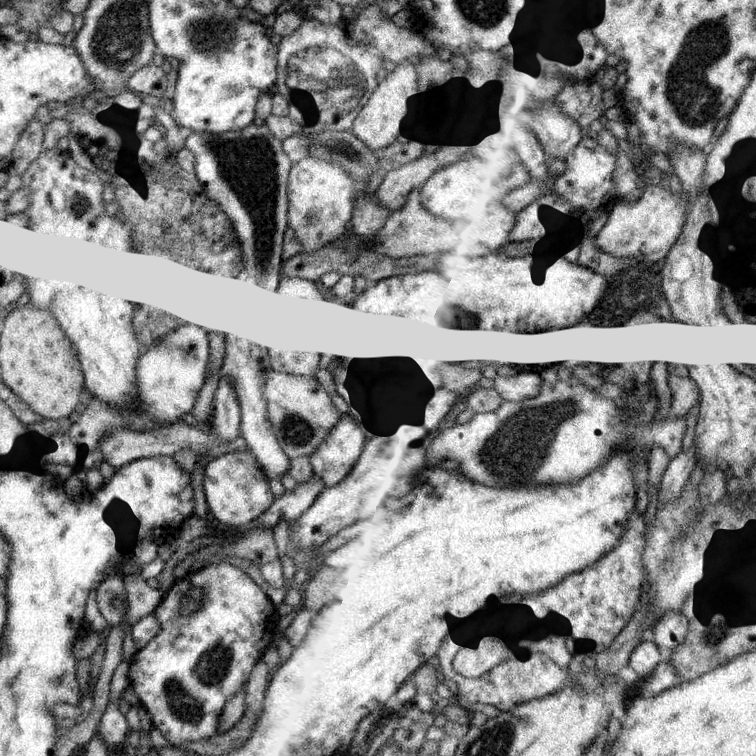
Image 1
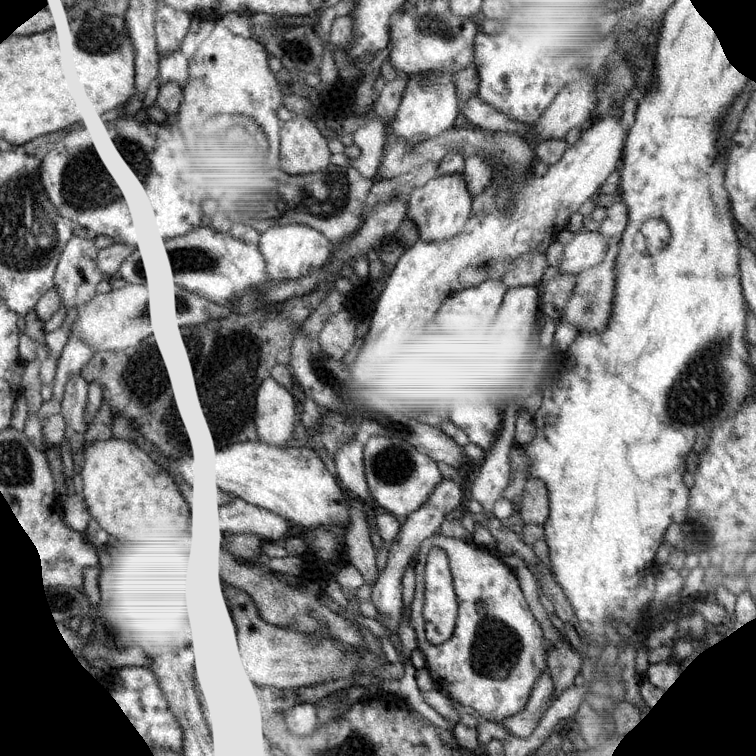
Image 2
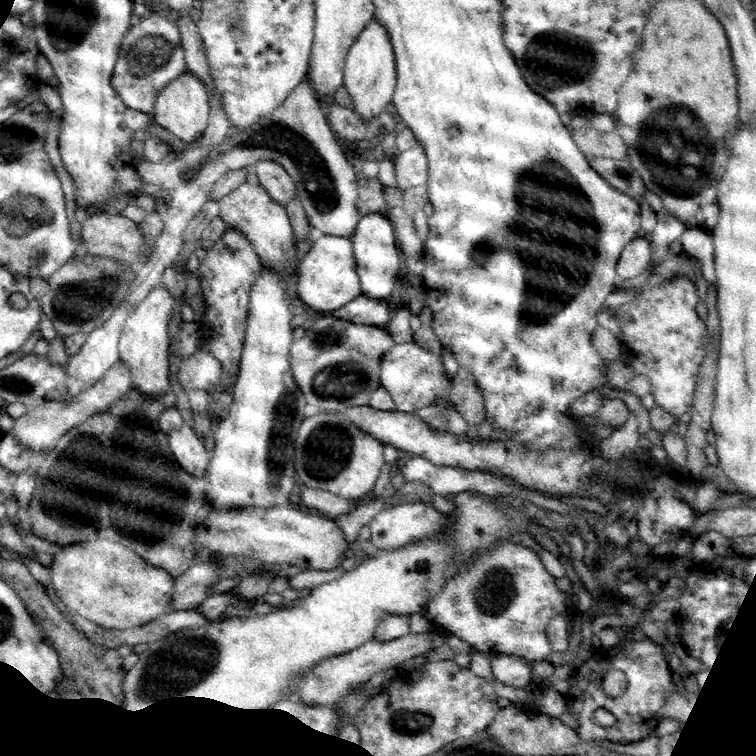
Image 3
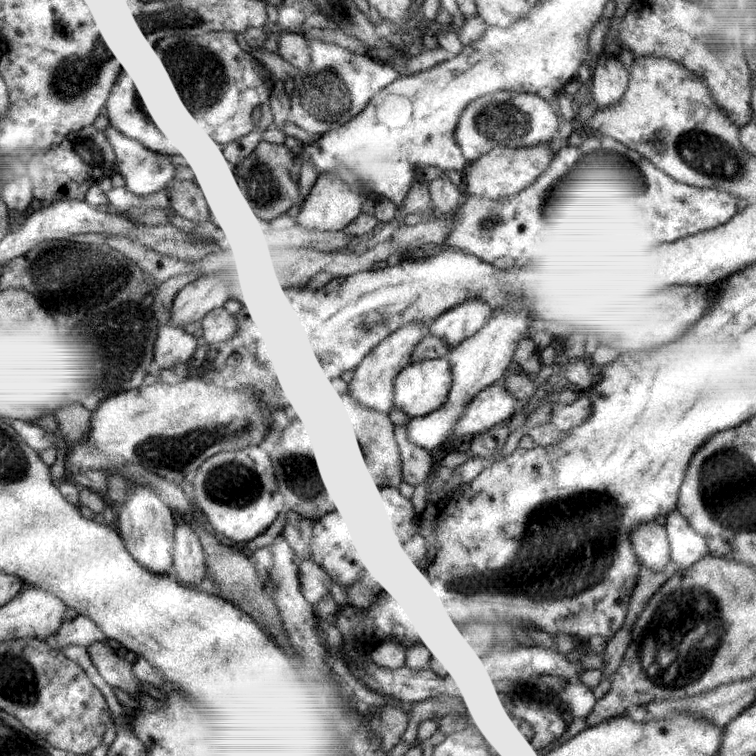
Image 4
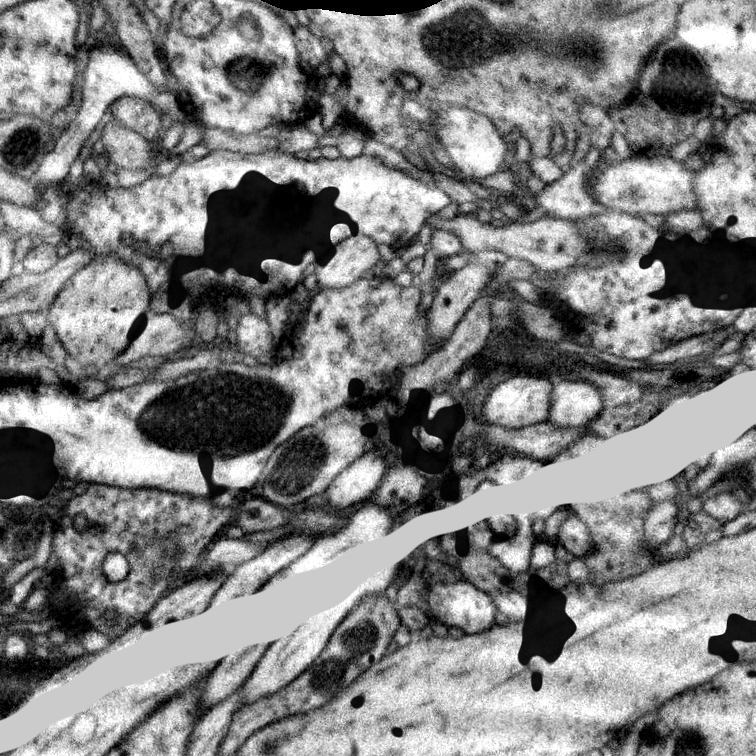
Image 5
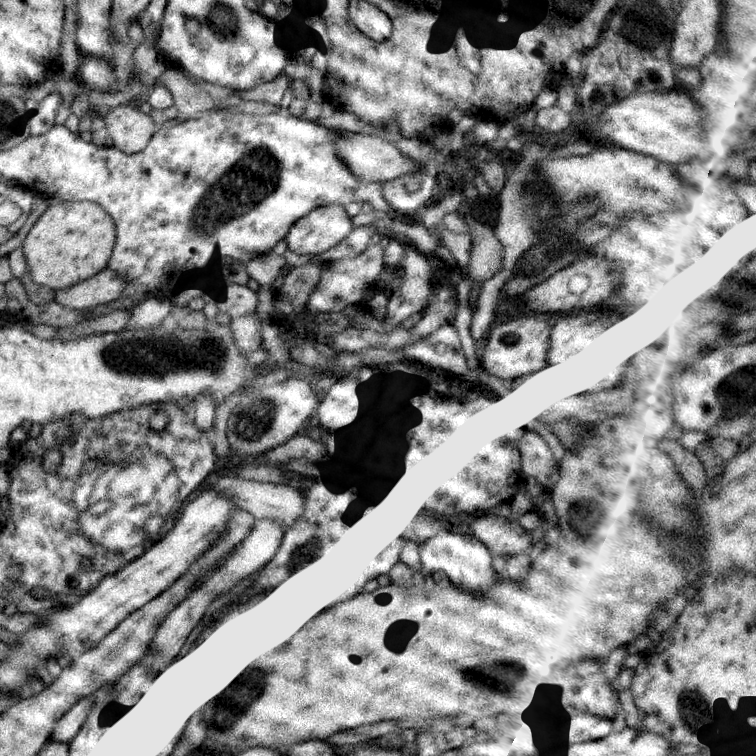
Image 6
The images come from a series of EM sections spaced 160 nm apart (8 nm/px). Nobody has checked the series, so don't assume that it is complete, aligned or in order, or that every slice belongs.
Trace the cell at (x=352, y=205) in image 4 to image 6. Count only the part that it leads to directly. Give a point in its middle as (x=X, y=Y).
(x=321, y=231)

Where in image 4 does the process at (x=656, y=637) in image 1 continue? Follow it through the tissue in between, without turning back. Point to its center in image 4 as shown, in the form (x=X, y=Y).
(x=650, y=539)

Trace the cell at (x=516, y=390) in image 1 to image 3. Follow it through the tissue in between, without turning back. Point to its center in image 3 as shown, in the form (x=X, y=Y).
(x=411, y=166)

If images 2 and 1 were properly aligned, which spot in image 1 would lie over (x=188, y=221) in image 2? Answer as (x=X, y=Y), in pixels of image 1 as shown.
(x=237, y=114)

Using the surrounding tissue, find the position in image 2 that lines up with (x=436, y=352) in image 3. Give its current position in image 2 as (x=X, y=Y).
(x=538, y=420)

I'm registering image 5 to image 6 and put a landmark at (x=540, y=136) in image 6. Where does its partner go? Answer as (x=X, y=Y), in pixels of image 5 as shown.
(x=572, y=197)

